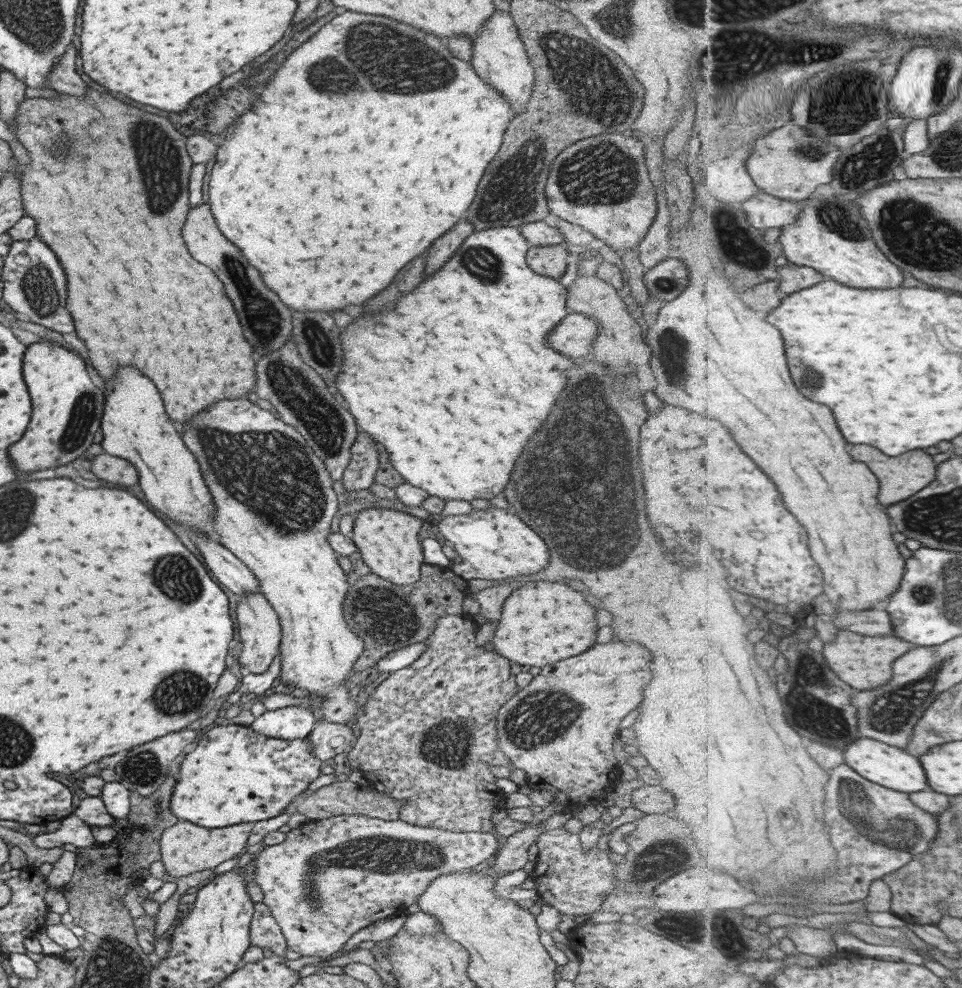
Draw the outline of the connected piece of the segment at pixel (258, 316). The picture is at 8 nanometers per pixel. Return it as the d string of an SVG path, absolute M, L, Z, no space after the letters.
M201 203L191 207L183 226L183 240L187 244L187 250L193 260L199 264L205 264L215 272L215 276L223 282L225 294L231 300L239 322L243 330L243 338L251 344L253 360L257 362L262 356L273 351L279 351L287 342L290 342L291 333L291 310L279 302L279 298L265 288L261 282L259 272L243 260L239 248L235 248L229 240L221 236L217 230L214 218L210 212L209 205Z

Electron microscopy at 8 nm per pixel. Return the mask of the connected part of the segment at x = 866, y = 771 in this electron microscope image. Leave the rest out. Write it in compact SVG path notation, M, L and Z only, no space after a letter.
M859 738L857 742L847 746L843 760L847 760L845 764L859 772L860 776L865 776L867 780L881 784L883 787L895 788L895 791L912 794L929 788L927 776L925 776L921 762L919 762L919 757L911 756L909 752L905 752L897 746L889 746L889 744L883 744L879 740Z

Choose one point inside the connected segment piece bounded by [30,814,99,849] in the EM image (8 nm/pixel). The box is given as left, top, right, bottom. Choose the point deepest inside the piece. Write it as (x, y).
(71, 830)

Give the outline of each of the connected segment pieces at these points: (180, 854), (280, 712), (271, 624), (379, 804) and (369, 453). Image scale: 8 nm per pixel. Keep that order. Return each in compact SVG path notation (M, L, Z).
M175 822L162 830L158 839L160 861L167 875L173 878L185 877L201 870L213 869L217 864L244 852L251 823L235 824L223 828L203 828L189 822Z
M290 705L265 711L249 726L258 733L279 740L301 740L314 729L314 712L305 705Z
M243 593L236 603L235 620L237 620L237 634L239 634L239 646L237 647L237 659L240 666L245 666L251 674L265 672L267 666L280 646L281 629L278 616L271 605L264 599L261 593Z
M345 780L345 782L334 781L329 785L318 783L312 793L308 793L307 796L296 802L295 813L302 814L310 821L353 814L361 814L370 818L391 821L398 820L399 802L395 802L395 799L379 794L379 792L364 790L349 780Z
M357 429L354 443L350 446L350 461L340 478L346 492L367 489L374 482L377 451L373 442L366 432Z

